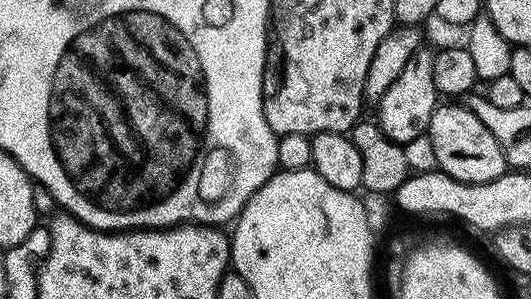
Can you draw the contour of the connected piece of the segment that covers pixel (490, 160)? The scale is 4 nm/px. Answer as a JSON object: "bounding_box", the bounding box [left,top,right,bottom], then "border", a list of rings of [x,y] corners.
{"bounding_box":[427,105,508,184],"border":[[[438,105],[431,115],[427,135],[432,140],[434,156],[440,171],[457,181],[464,181],[466,184],[484,184],[497,180],[508,171],[508,162],[496,137],[464,105]]]}

